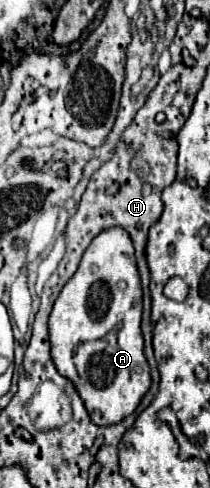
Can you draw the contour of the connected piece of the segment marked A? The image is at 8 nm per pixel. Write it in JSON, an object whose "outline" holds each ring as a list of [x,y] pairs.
{"outline":[[[122,227],[104,229],[92,239],[78,271],[62,287],[48,321],[54,365],[76,385],[96,425],[120,423],[150,389],[140,317],[142,285],[130,235]]]}

